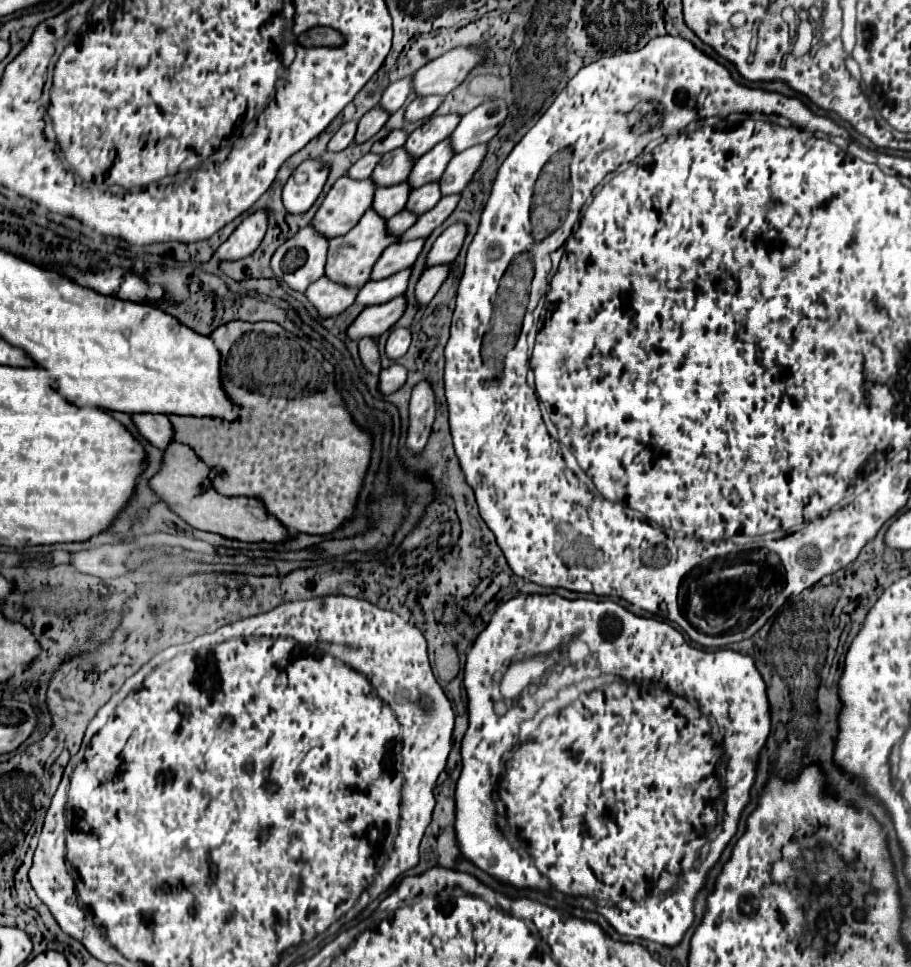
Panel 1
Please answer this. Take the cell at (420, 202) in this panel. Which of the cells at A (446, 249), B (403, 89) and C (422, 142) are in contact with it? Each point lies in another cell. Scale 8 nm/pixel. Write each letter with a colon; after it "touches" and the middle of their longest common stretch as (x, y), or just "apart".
A: apart
B: apart
C: apart

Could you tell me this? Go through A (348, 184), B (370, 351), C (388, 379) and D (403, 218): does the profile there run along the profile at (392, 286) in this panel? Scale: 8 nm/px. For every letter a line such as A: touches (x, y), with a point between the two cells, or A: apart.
A: apart
B: apart
C: apart
D: apart

